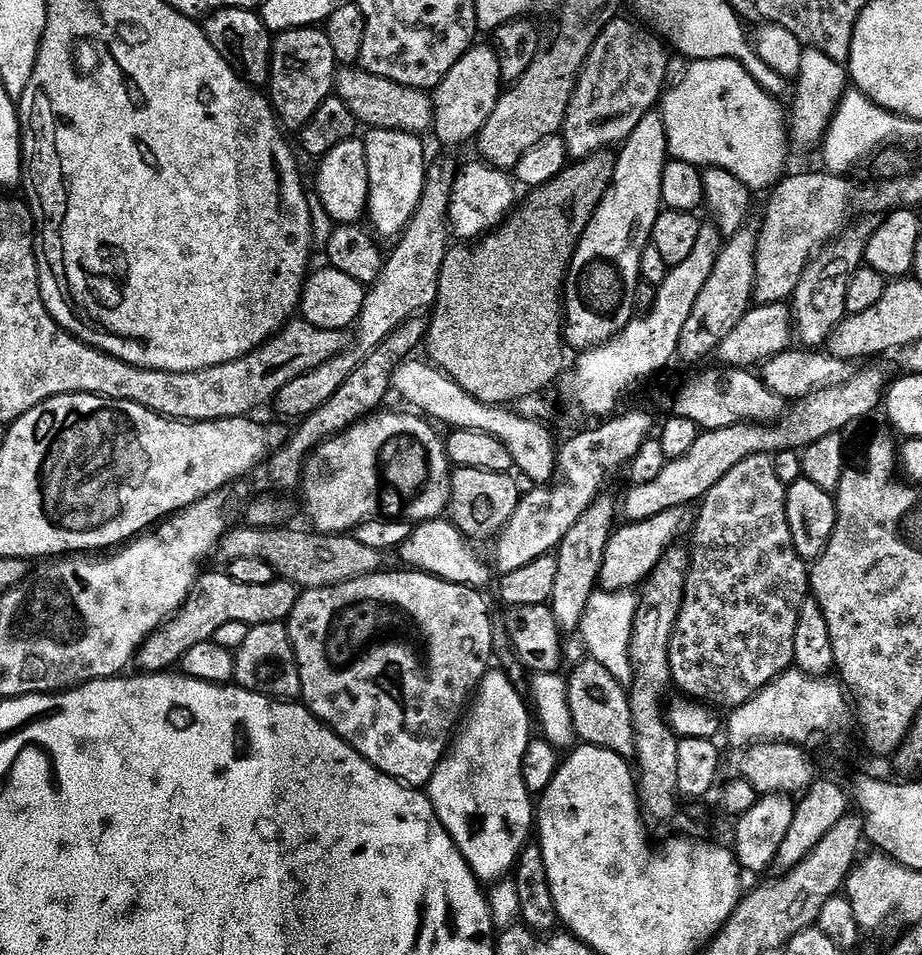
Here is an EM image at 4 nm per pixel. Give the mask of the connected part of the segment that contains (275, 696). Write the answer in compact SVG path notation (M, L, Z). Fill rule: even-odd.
M266 622L253 624L248 629L246 642L242 642L236 653L236 678L239 687L254 694L269 696L272 700L296 702L301 699L302 678L294 654L294 642L288 633L287 623Z

